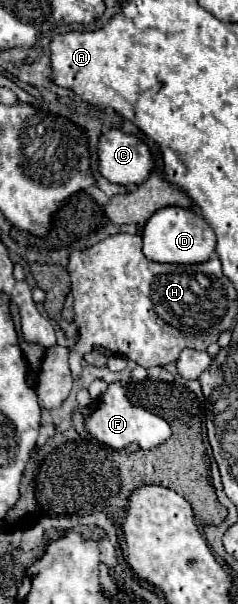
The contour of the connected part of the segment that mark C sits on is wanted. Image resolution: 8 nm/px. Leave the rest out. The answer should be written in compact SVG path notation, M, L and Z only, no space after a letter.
M110 129L100 137L98 157L100 173L108 181L122 185L144 183L154 167L154 155L148 145L120 129Z

